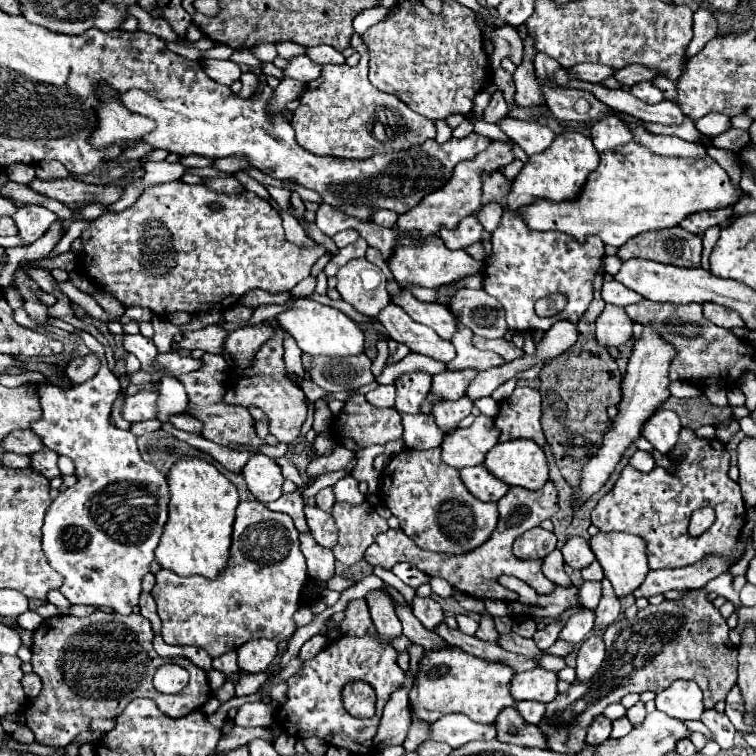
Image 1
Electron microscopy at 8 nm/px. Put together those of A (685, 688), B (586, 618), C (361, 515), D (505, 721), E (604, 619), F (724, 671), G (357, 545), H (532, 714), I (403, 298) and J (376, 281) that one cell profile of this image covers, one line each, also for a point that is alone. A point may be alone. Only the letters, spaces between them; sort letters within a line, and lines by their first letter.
A
B
C G
D
E
F
H
I
J

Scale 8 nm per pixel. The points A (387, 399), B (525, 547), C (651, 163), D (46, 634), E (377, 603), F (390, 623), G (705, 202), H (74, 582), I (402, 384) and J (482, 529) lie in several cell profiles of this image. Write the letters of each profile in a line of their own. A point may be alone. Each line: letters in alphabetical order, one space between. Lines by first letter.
A
B
C G
D
E F
H
I
J

